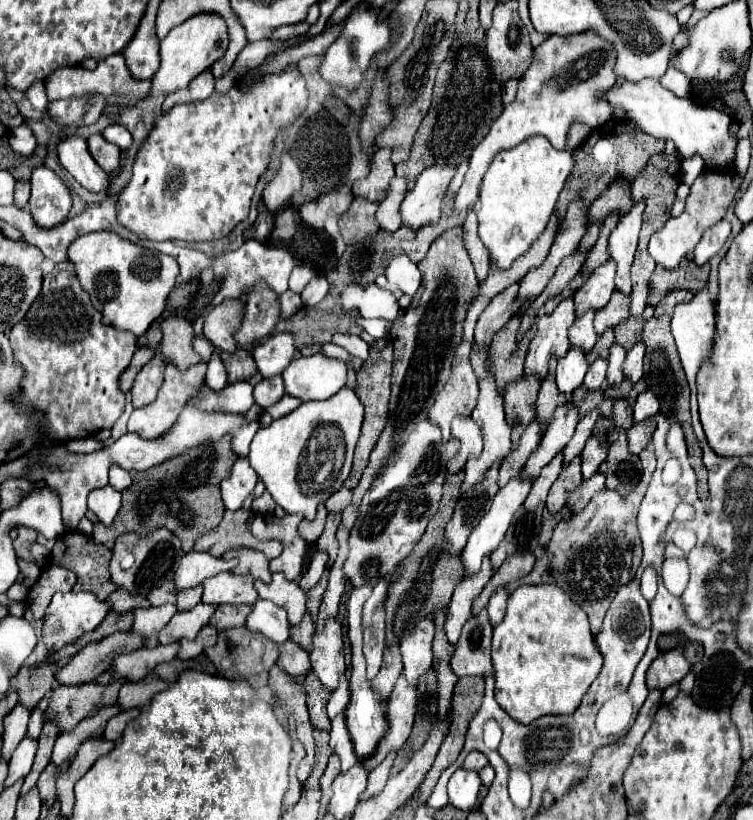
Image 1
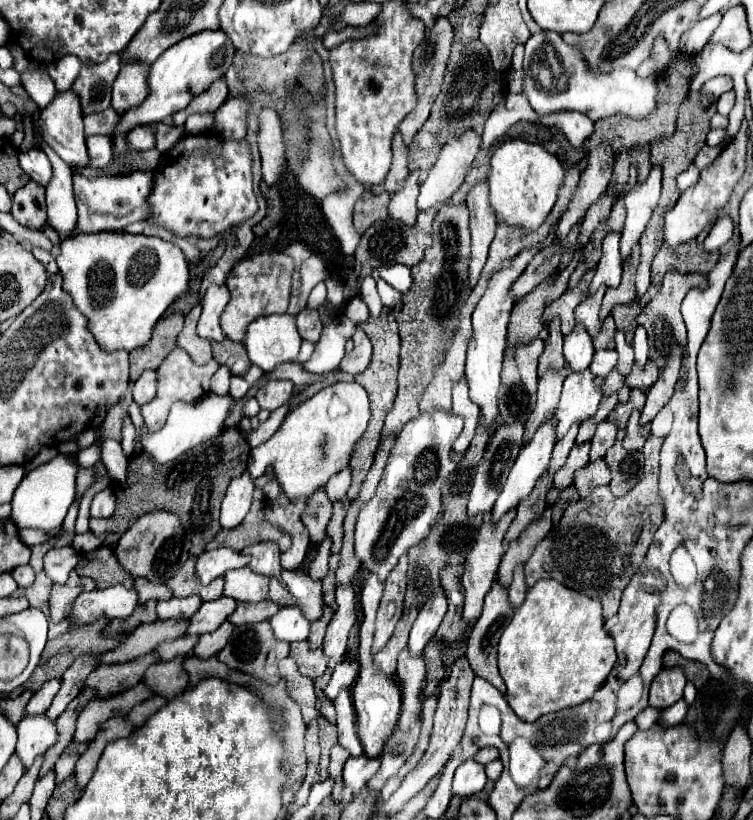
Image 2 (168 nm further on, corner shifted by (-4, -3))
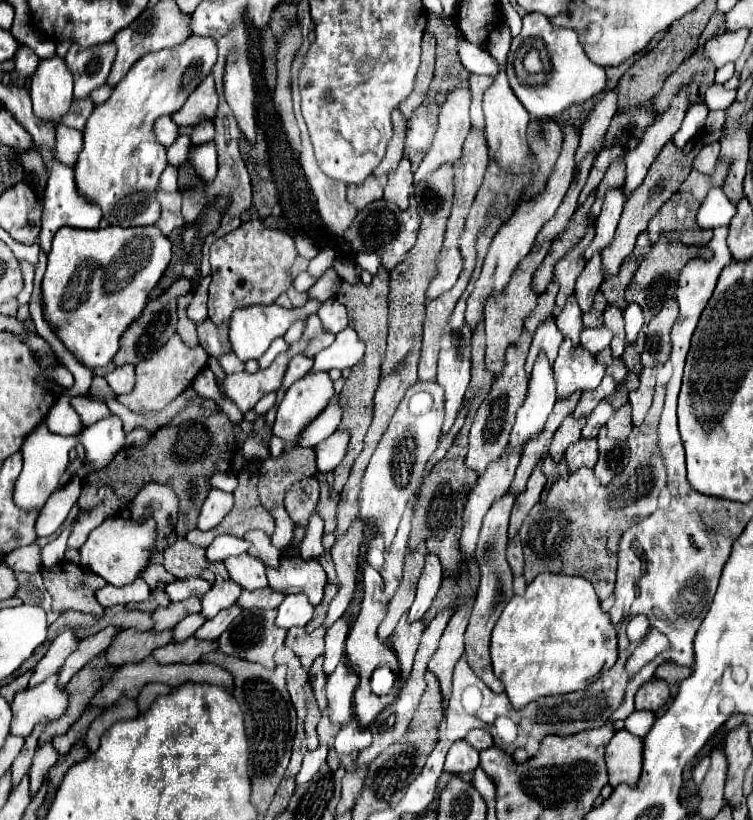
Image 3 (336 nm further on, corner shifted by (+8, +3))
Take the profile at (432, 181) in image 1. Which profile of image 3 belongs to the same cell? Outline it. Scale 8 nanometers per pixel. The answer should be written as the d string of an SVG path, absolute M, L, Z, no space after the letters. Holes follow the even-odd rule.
M464 80L460 82L446 98L446 102L440 106L440 116L438 116L438 130L434 134L434 142L420 162L420 168L414 174L414 180L420 182L420 178L426 178L432 170L446 162L456 162L462 154L462 144L464 138L468 136L470 130L470 84Z

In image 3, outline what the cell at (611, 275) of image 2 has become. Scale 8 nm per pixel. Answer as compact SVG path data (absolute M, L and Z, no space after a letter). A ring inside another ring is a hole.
M612 188L612 190L606 192L602 212L596 220L596 236L588 244L588 248L584 252L586 254L584 258L592 258L594 252L602 252L612 242L614 230L616 230L618 220L620 220L620 214L624 210L624 202L626 202L626 196L624 196L622 188Z

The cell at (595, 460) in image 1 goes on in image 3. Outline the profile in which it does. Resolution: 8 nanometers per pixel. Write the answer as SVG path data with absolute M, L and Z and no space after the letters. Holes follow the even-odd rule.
M602 400L602 402L592 410L592 414L588 416L586 426L582 428L582 436L584 436L584 438L596 438L600 426L604 426L612 414L614 414L612 404L606 402L606 400Z

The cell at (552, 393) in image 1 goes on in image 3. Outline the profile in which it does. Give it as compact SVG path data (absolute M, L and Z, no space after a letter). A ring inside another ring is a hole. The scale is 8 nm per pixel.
M552 280L552 282L548 284L548 288L544 290L544 294L538 296L536 308L526 316L524 328L526 328L530 334L536 332L536 324L540 324L544 318L548 318L548 314L552 314L552 306L554 306L556 294L558 294L558 282Z

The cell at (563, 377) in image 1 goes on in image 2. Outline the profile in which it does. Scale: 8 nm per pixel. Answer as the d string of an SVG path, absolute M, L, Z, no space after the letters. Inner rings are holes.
M576 326L572 330L572 334L568 334L564 338L564 360L566 360L566 370L570 372L584 372L590 368L592 362L592 338L588 336L588 332L584 332L584 328Z

